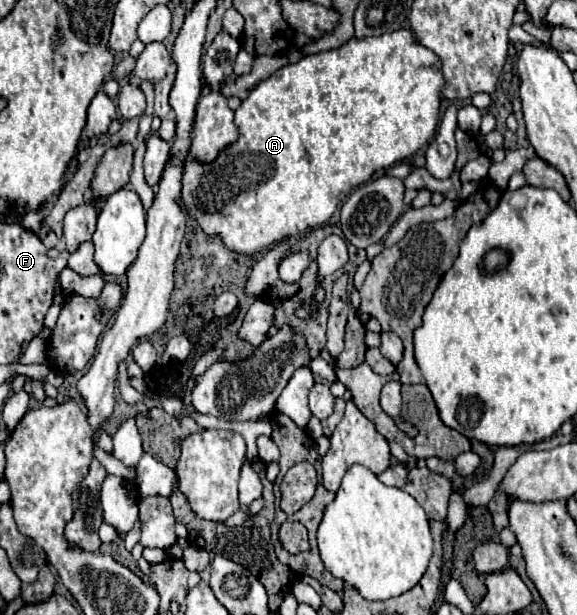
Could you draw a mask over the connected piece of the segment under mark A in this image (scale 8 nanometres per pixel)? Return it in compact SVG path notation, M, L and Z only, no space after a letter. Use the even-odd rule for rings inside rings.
M398 29L398 31L392 31L392 33L382 33L378 37L362 37L362 39L352 37L350 41L346 41L338 49L322 51L322 53L316 53L316 55L306 55L298 63L286 65L286 67L278 69L276 73L272 73L268 79L264 79L248 95L248 99L242 101L242 105L236 111L236 119L234 119L240 137L238 137L236 143L226 147L214 163L202 165L202 163L188 157L188 163L186 163L186 169L184 169L184 175L182 175L182 205L186 207L190 217L198 221L198 225L202 227L204 233L222 237L222 241L226 243L228 249L232 249L236 253L246 253L246 255L258 253L258 251L270 247L272 243L300 235L308 229L316 229L332 217L332 213L338 207L338 199L340 199L340 205L342 205L344 199L350 195L350 191L354 187L358 187L360 183L366 183L376 171L388 169L398 161L414 157L414 153L430 141L430 137L436 131L436 125L438 125L440 101L442 101L442 89L444 87L446 87L446 79L442 75L440 57L434 55L430 49L426 49L414 37L412 29Z

